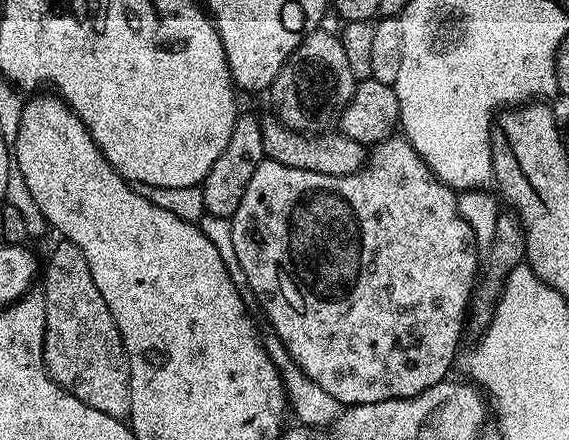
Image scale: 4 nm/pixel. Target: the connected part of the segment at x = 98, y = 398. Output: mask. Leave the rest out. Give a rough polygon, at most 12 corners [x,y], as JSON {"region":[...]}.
{"region":[[90,266],[42,268],[44,367],[74,400],[131,417],[128,355]]}

